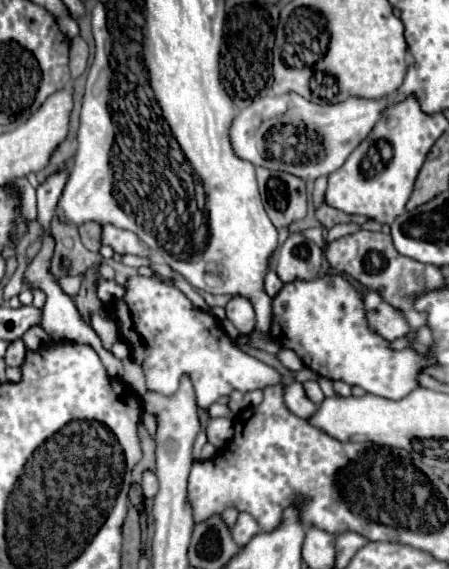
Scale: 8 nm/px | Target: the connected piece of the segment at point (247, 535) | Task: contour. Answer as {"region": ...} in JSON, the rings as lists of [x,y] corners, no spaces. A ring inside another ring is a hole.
{"region":[[[240,512],[240,514],[238,514],[238,520],[236,520],[234,528],[232,528],[232,538],[234,538],[234,542],[236,542],[238,546],[244,546],[244,544],[248,544],[248,540],[250,540],[254,534],[258,534],[258,532],[260,532],[258,522],[256,522],[250,514]]]}

